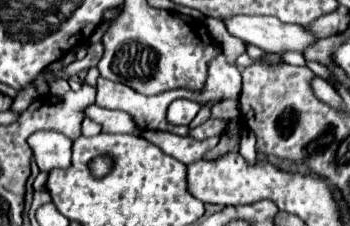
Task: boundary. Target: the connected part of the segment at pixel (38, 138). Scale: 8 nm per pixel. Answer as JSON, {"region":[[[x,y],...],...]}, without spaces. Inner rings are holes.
{"region":[[[34,132],[28,138],[28,144],[42,172],[70,166],[72,142],[68,136],[62,136],[60,132]]]}

